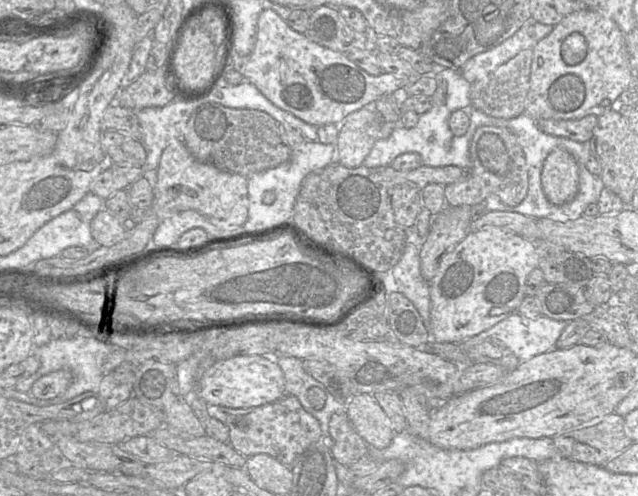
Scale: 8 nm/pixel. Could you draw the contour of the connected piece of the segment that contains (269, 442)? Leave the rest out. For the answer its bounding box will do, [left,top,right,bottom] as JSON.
[207,394,323,467]

